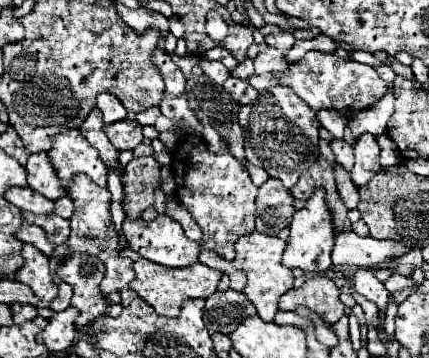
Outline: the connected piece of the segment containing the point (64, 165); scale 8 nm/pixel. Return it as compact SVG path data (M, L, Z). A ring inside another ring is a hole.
M79 130L57 134L47 154L63 188L67 188L75 174L87 174L97 186L107 186L107 166L99 160L95 148L83 140Z

